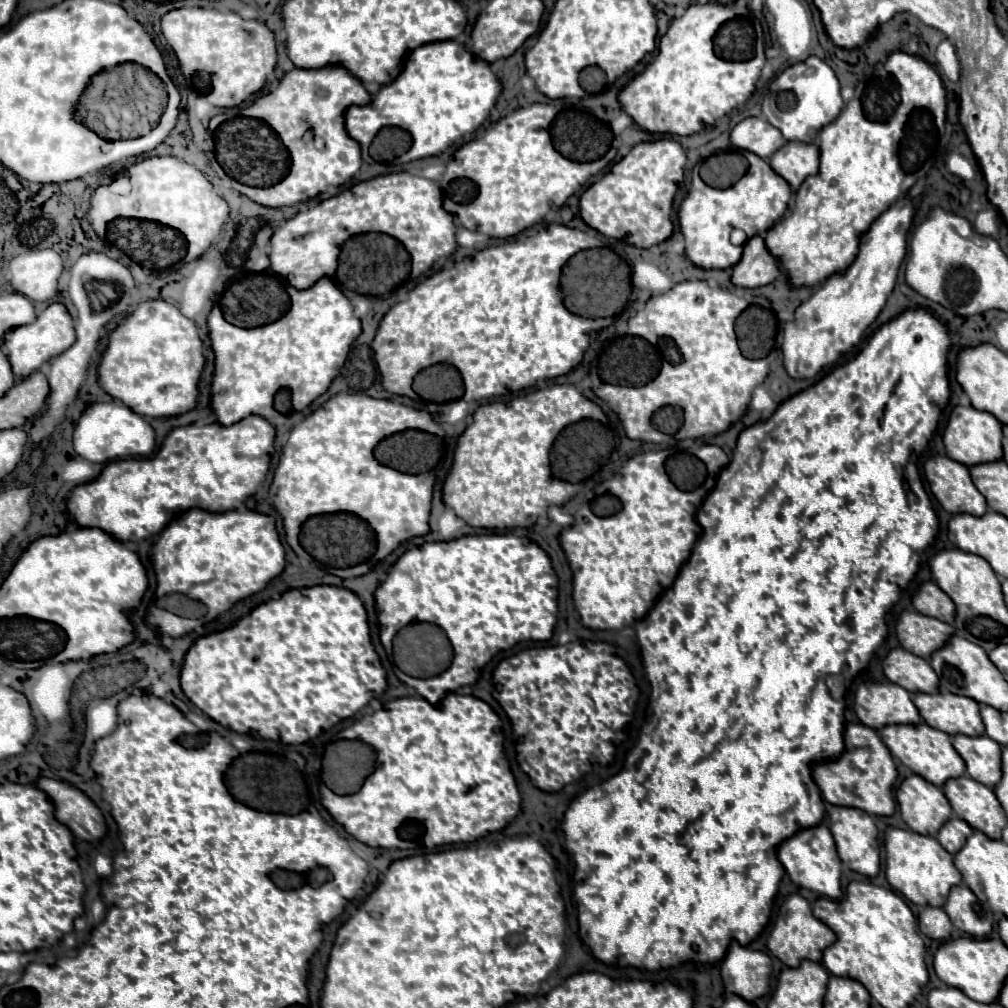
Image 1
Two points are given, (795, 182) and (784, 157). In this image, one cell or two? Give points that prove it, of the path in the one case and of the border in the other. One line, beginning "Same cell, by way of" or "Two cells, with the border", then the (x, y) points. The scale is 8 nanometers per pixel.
Same cell, by way of (787, 170)

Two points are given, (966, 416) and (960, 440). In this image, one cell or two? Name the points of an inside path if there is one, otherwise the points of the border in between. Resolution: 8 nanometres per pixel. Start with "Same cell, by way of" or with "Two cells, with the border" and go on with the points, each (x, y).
Same cell, by way of (977, 421), (965, 441)

